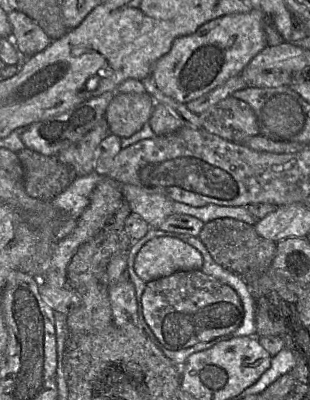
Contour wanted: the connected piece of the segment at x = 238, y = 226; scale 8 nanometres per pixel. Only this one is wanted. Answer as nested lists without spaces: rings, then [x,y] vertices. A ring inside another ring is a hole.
[[[232,218],[214,219],[205,223],[198,238],[218,265],[239,275],[247,284],[269,269],[277,251],[277,243],[258,235],[254,225]]]

